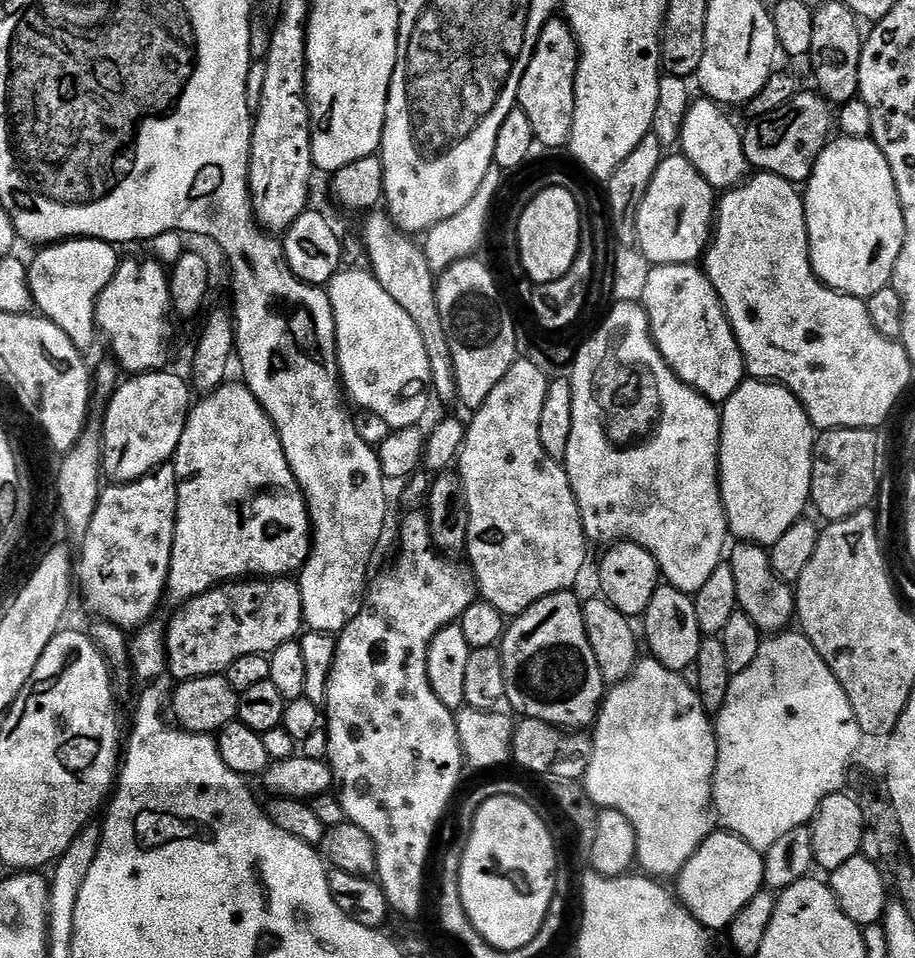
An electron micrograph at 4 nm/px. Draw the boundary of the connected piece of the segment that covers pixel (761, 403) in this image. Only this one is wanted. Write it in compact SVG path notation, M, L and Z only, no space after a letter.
M755 378L745 379L744 383L734 390L730 399L723 401L722 415L720 417L720 493L724 499L724 509L728 515L728 527L731 535L737 541L761 546L771 546L794 526L797 520L805 515L804 507L807 509L812 494L812 449L814 447L814 425L808 413L804 411L804 405L797 400L795 394L782 384L757 380Z

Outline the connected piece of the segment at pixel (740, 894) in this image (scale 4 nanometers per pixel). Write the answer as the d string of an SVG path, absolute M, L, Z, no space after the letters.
M713 830L675 877L674 884L675 895L701 928L728 930L743 908L765 887L764 857L761 849L750 846L733 832Z

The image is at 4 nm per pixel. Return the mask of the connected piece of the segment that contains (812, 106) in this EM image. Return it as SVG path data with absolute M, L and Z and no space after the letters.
M800 91L786 106L755 117L752 125L743 129L744 153L753 169L778 174L797 186L811 178L816 160L834 132L833 105L819 91L811 91Z

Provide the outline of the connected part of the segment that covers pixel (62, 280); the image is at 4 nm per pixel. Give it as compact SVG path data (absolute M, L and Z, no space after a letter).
M69 238L41 247L27 265L28 285L32 291L32 303L39 315L46 317L74 346L85 354L96 344L96 302L102 290L116 273L117 249L104 240Z

